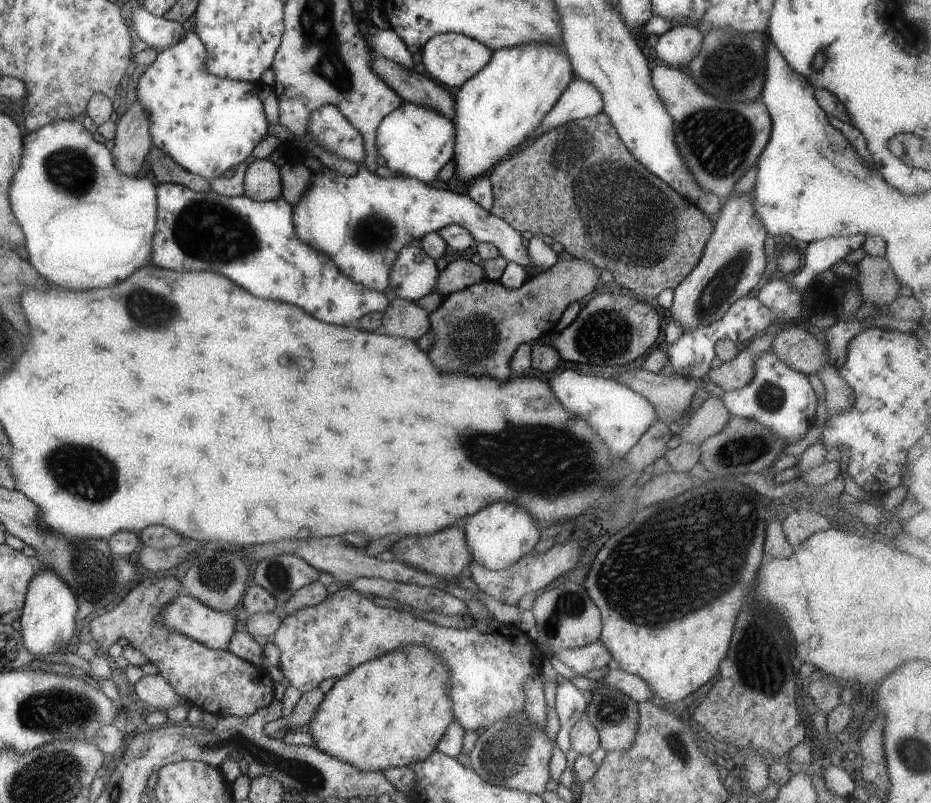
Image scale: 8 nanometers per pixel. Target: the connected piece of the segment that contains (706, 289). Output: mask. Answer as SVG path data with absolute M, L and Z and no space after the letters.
M753 189L751 192L741 196L734 193L727 198L727 201L720 207L720 211L713 219L715 229L705 244L698 264L675 288L673 303L670 308L671 318L679 322L684 332L709 325L724 316L734 302L746 297L749 292L752 292L752 288L759 286L772 268L771 261L764 253L764 240L768 236L768 231L756 214L753 205L754 197L755 190Z

